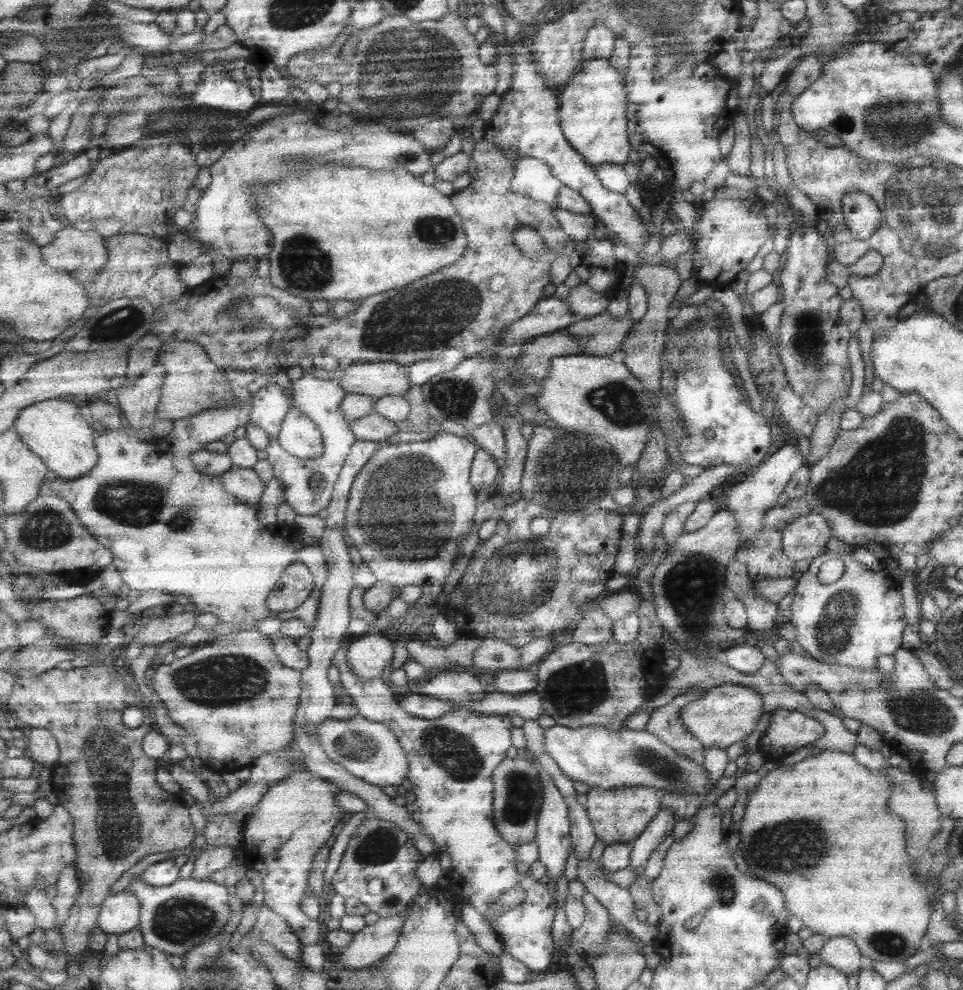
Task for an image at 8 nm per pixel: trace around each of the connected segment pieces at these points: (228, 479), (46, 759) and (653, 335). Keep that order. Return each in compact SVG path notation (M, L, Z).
M236 465L223 474L223 483L228 491L250 505L259 504L267 485L256 469Z
M29 729L27 730L27 743L28 743L28 756L35 760L37 763L40 762L41 767L48 767L53 769L54 766L61 759L61 746L56 736L47 729Z
M650 261L642 264L634 271L631 278L632 283L642 283L646 293L648 293L648 307L646 314L637 322L637 325L627 334L622 341L624 351L623 362L626 368L642 382L651 395L655 395L660 391L661 379L661 356L665 347L665 340L669 330L668 311L674 300L676 291L681 285L680 276L676 271L675 263L672 262L668 266L662 265L656 261Z

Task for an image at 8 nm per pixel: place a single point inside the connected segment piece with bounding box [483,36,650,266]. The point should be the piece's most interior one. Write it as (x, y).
(527, 124)

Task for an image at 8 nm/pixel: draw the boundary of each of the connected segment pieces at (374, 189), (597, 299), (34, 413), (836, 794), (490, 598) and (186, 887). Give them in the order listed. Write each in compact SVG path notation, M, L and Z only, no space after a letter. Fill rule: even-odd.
M322 166L316 168L312 174L294 174L288 180L280 182L278 186L270 188L268 192L262 192L262 206L258 206L262 210L260 216L264 216L275 235L274 251L269 255L271 261L271 277L276 286L289 290L292 294L305 298L308 301L327 300L331 303L338 301L355 301L363 302L370 296L382 294L382 292L390 292L390 290L398 290L404 288L412 282L418 282L426 276L432 276L436 272L447 269L449 266L455 265L466 256L468 250L468 236L466 228L464 228L464 220L460 216L456 204L451 196L444 196L440 190L436 190L434 186L424 184L422 177L412 174L407 169L400 171L372 171L366 168L356 168L356 166Z
M580 283L572 287L569 296L565 300L572 316L576 319L587 319L605 313L609 302L606 302L602 293L597 293L586 283Z
M52 399L38 401L20 413L15 429L23 435L24 442L46 463L52 473L64 480L76 480L91 472L100 463L96 436L99 435L91 420L82 415L74 401Z
M835 750L816 751L795 764L776 766L769 770L756 784L756 790L746 798L745 811L740 823L739 847L744 862L750 866L752 874L766 882L772 882L782 892L790 916L798 917L803 928L808 928L812 933L824 936L827 940L840 936L852 939L867 962L871 960L900 962L915 954L928 930L932 910L929 902L931 895L927 893L923 882L921 880L918 882L919 878L916 878L908 868L910 860L906 854L907 844L904 842L906 823L896 815L890 816L891 811L886 810L888 800L892 796L892 786L894 783L890 783L890 778L870 774L864 766L858 764L852 754Z
M539 421L527 439L527 452L518 500L500 510L494 534L474 550L466 574L451 594L450 608L446 612L449 620L457 625L460 636L503 639L504 643L516 648L536 638L563 634L575 621L582 605L595 600L607 589L605 584L614 574L613 566L624 534L621 529L623 515L619 511L596 507L598 501L620 486L618 474L622 466L608 441L580 431L546 427ZM544 506L568 512L552 512ZM537 516L545 516L550 521L544 536L530 535L529 523Z
M138 876L126 891L141 900L143 913L139 928L144 932L147 946L184 957L198 945L226 935L224 928L232 916L229 886L212 882L211 879L195 879L193 876L181 878L170 886L154 886Z

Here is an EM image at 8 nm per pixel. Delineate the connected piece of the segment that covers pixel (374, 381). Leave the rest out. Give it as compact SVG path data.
M355 362L348 370L339 371L338 379L350 393L371 396L377 400L388 395L404 397L414 386L409 368L397 362Z

